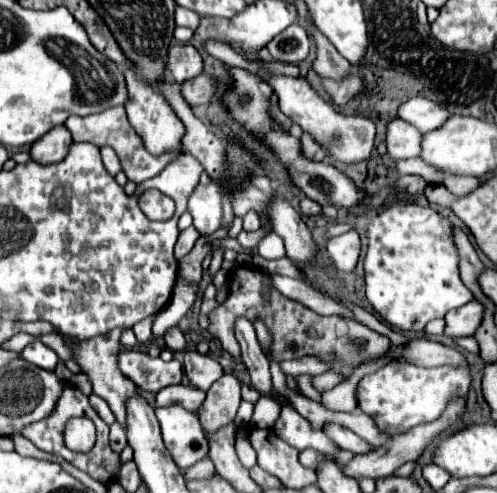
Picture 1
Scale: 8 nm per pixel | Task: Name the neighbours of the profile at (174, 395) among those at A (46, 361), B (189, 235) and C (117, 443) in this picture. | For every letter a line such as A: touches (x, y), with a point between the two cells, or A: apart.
A: apart
B: apart
C: apart

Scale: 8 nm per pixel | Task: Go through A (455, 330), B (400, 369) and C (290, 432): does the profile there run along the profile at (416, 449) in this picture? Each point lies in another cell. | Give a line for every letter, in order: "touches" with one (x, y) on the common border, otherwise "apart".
A: apart
B: touches (433, 420)
C: touches (347, 461)

